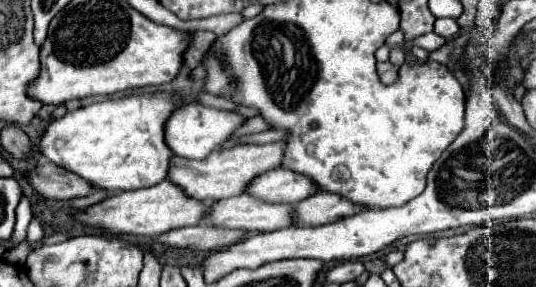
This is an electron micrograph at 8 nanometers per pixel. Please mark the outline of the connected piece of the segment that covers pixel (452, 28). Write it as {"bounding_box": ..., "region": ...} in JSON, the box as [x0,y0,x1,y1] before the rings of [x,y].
{"bounding_box":[434,19,458,39],"region":[[[436,19],[434,23],[434,33],[438,33],[444,39],[452,39],[458,33],[458,23],[456,19]]]}

